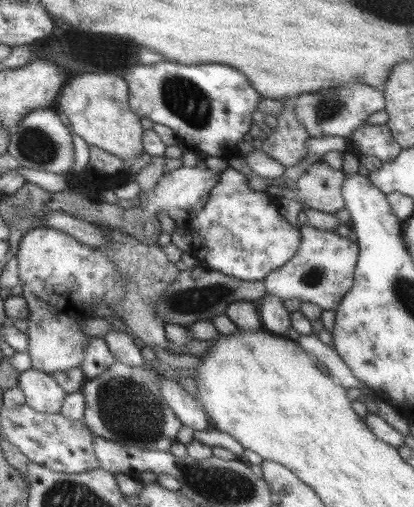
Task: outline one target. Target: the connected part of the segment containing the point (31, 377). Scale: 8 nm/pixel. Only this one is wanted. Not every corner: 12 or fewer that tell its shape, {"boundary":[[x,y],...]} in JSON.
{"boundary":[[30,368],[17,388],[27,406],[59,412],[65,393],[51,375]]}

